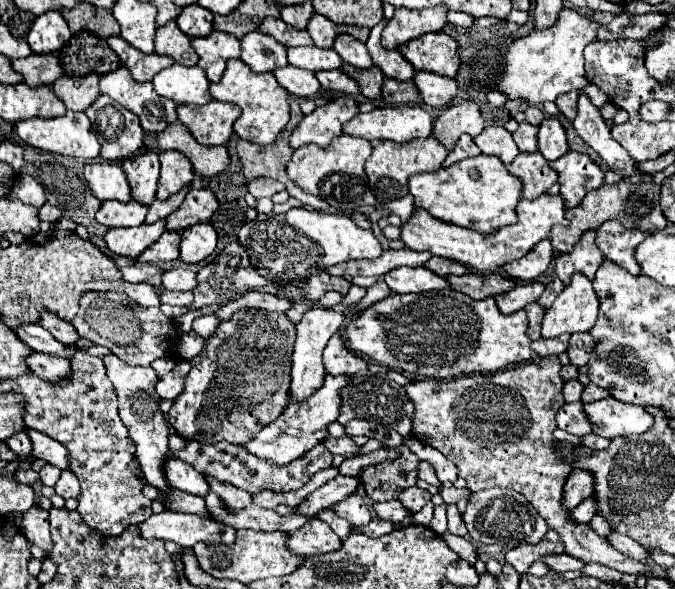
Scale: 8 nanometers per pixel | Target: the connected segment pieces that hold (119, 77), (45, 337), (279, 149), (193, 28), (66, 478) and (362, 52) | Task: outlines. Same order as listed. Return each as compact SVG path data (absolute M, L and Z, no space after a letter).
M119 66L115 72L107 72L107 76L101 76L99 84L103 94L111 96L117 104L137 114L143 130L149 134L161 132L177 120L175 102L159 96L151 82L139 84L133 80L123 66Z
M29 324L23 326L19 330L15 330L15 334L31 348L35 348L35 352L45 352L45 354L57 354L63 358L71 358L75 352L79 352L81 348L77 346L65 346L61 342L57 342L45 328Z
M293 100L293 102L291 102L291 120L289 120L287 128L279 134L279 138L277 138L275 144L269 144L269 146L257 146L257 144L253 144L253 142L239 140L239 142L237 142L237 154L239 154L241 164L243 164L243 174L245 174L245 178L247 178L249 182L255 180L255 178L259 178L259 176L275 178L275 180L279 180L279 182L285 184L287 192L289 192L293 198L301 200L303 204L311 204L311 206L315 206L315 208L319 208L319 210L325 210L325 208L327 208L327 202L319 200L317 196L309 196L309 194L301 192L301 188L295 186L295 182L291 182L291 178L287 176L287 162L289 162L291 156L293 156L293 148L289 146L289 138L291 138L291 132L295 130L295 126L299 126L301 120L303 120L303 112L299 110L299 104Z
M191 4L181 10L177 24L187 36L207 36L213 30L213 14L199 4Z
M71 470L61 472L61 478L55 484L55 492L59 496L63 496L65 500L67 498L77 498L79 496L79 480L77 480L77 476Z
M339 34L339 36L335 38L333 48L337 50L337 54L339 54L347 64L353 64L355 68L371 68L371 66L373 66L371 56L369 56L365 44L359 42L357 38L353 38L351 34Z

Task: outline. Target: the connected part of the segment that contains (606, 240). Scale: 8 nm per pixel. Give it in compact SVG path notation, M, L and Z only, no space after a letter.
M607 220L597 230L595 244L603 252L607 260L613 260L615 264L623 266L631 274L641 274L641 268L635 260L635 248L649 236L651 232L639 232L639 230L627 230L617 220Z

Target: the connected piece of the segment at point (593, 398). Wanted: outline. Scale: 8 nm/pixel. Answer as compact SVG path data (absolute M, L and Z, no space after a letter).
M587 384L581 400L583 400L583 402L597 402L597 400L603 400L603 398L607 398L607 396L609 396L609 392L607 392L605 388L599 388L599 386L595 386L595 384Z

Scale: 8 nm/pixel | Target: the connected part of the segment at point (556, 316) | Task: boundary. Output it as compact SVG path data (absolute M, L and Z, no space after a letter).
M581 272L571 278L571 284L563 288L543 318L541 334L555 338L565 332L589 332L595 326L599 312L599 296L595 296L593 282Z

